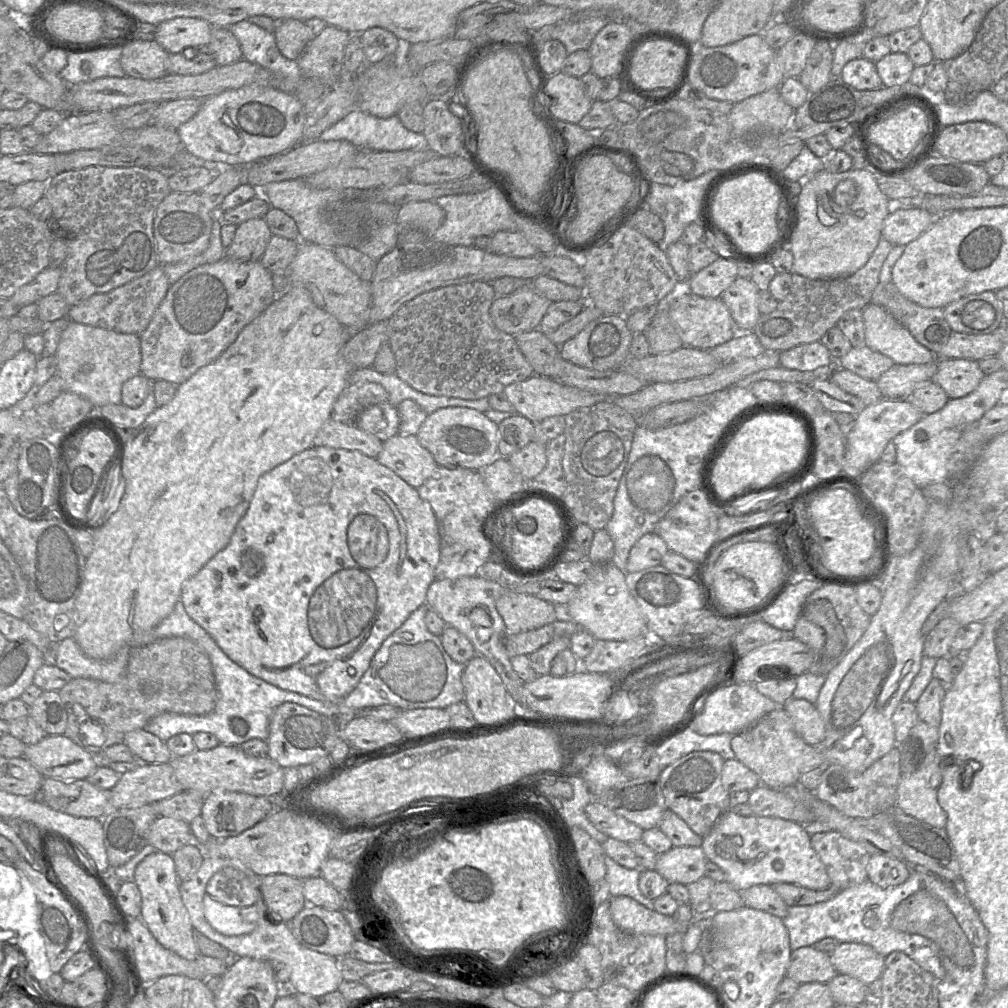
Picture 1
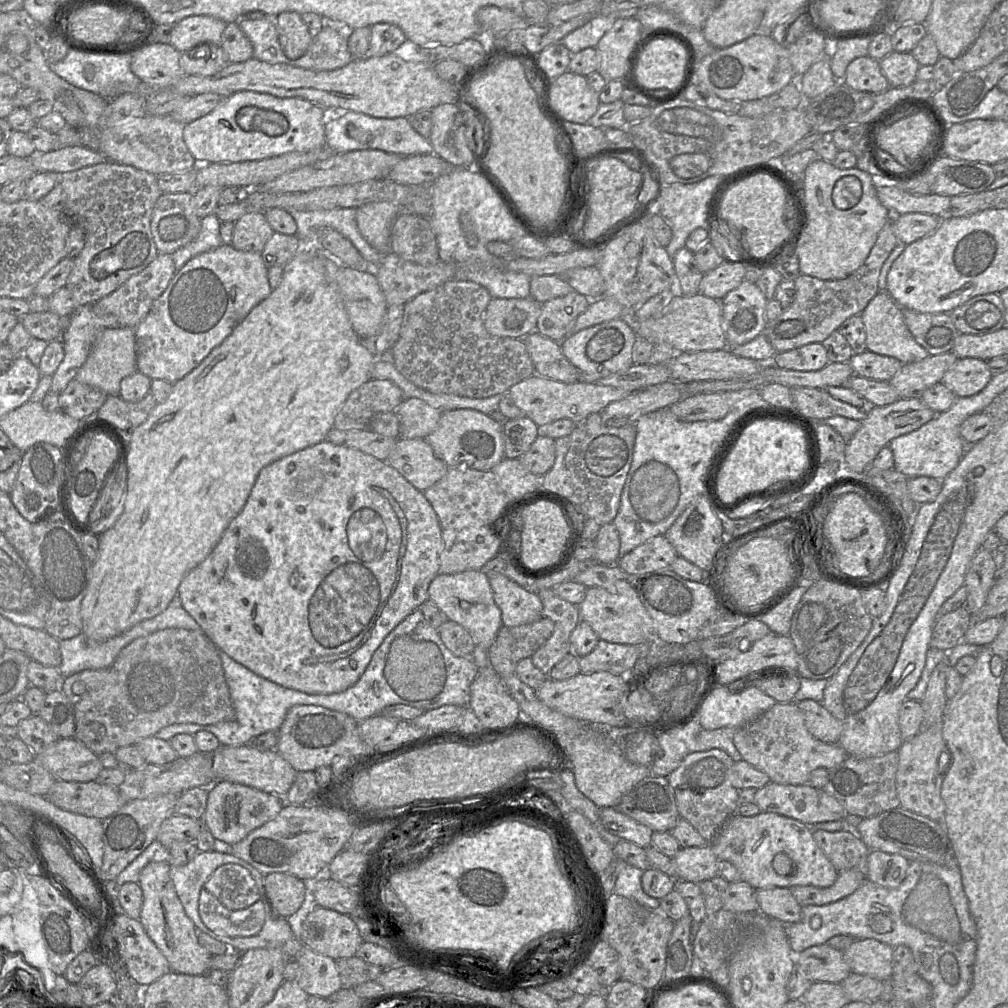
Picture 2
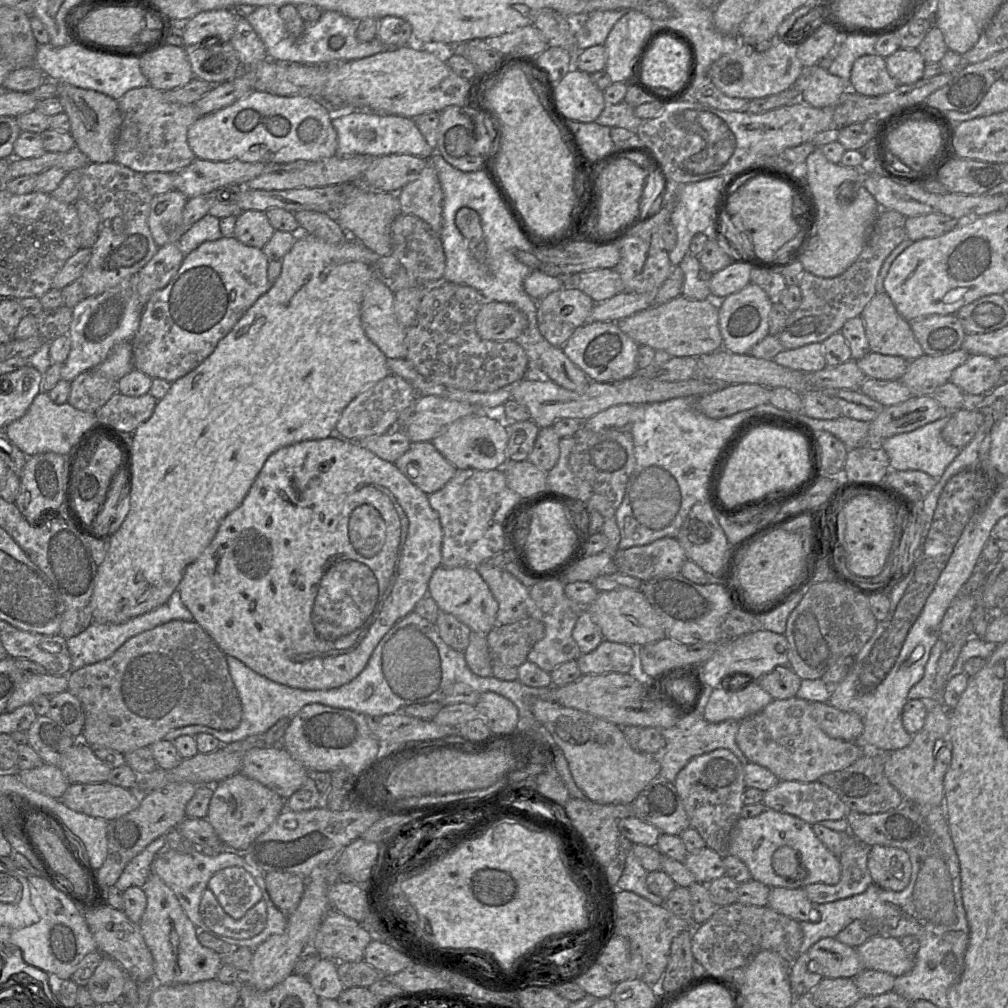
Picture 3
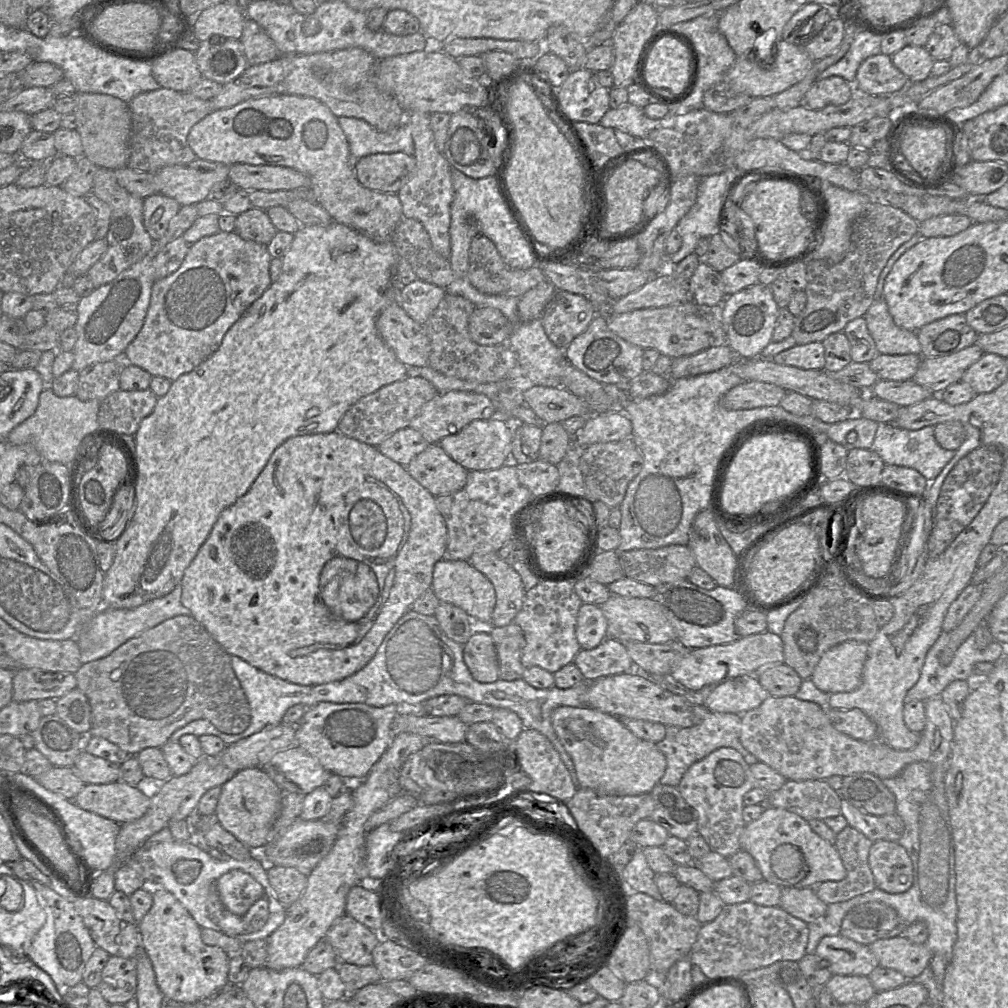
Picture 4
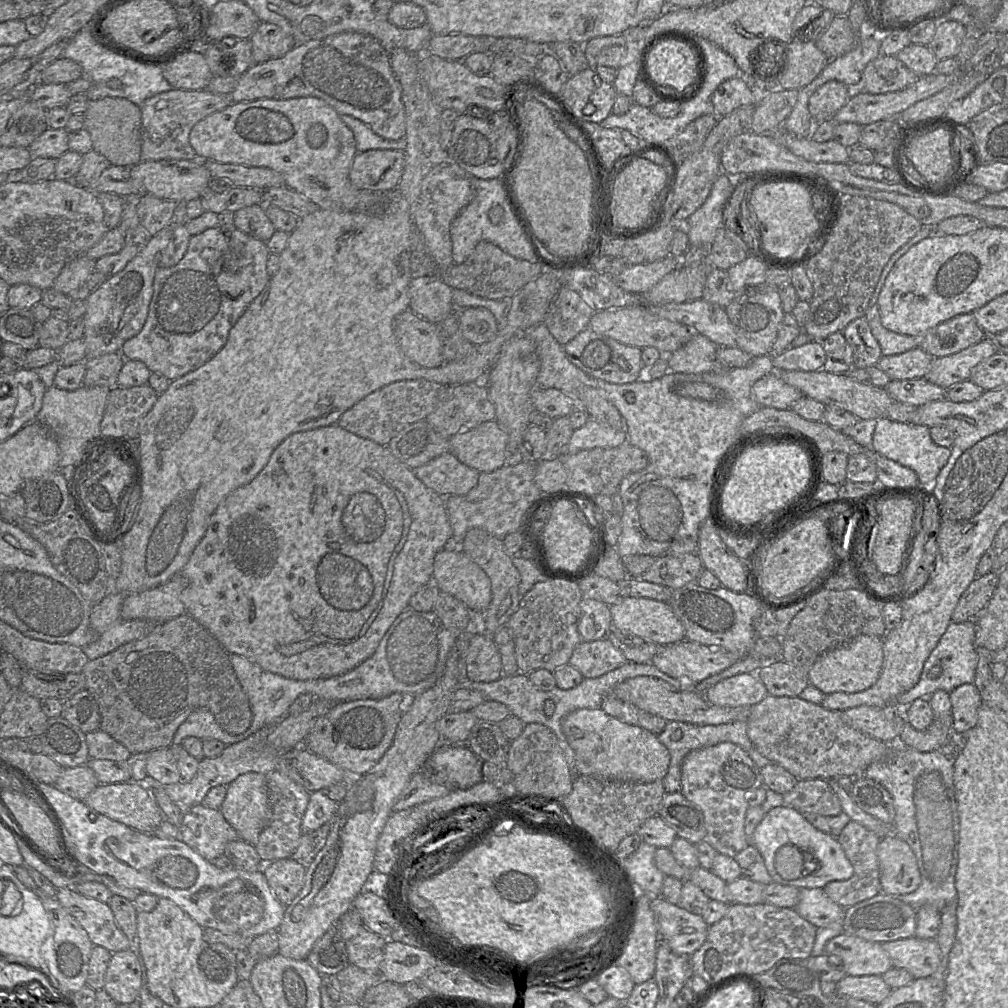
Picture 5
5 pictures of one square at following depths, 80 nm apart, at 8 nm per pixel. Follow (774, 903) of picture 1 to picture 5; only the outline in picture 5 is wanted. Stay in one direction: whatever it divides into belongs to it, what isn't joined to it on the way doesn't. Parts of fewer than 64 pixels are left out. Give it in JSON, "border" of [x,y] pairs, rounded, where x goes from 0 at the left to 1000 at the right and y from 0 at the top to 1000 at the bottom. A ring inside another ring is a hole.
{"border":[[[794,881],[791,906],[811,921],[835,922],[838,902],[825,894],[815,881]]]}

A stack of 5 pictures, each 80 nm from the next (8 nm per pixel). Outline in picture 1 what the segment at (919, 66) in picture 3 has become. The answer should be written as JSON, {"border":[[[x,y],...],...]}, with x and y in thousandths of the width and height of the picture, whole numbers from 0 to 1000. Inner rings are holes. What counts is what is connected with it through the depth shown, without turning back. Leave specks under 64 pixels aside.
{"border":[[[887,52],[874,58],[868,65],[878,86],[898,84],[908,66],[899,53]]]}

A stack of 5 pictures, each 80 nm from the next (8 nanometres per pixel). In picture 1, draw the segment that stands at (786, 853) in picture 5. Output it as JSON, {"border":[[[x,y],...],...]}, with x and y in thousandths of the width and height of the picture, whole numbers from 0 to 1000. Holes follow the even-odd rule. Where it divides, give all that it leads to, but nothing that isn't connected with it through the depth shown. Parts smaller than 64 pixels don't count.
{"border":[[[721,804],[697,830],[695,838],[702,853],[711,857],[728,882],[748,878],[785,876],[806,883],[820,882],[824,874],[805,837],[798,819],[773,811],[734,810]]]}

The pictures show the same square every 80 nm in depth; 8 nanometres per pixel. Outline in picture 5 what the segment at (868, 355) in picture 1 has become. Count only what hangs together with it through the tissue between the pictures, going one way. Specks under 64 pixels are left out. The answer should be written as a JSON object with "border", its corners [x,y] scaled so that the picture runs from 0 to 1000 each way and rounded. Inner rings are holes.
{"border":[[[911,342],[911,343],[907,344],[907,345],[903,346],[903,347],[901,347],[901,348],[899,348],[899,349],[893,350],[893,351],[875,353],[875,354],[873,355],[873,357],[870,359],[869,362],[870,362],[870,364],[872,364],[876,369],[878,369],[878,370],[882,373],[882,375],[883,375],[884,377],[909,376],[909,375],[916,375],[916,374],[919,372],[919,370],[920,370],[920,369],[922,368],[922,366],[923,366],[923,362],[924,362],[924,360],[925,360],[926,355],[931,355],[931,354],[926,354],[926,353],[924,353],[924,352],[923,352],[922,350],[920,350],[917,346],[915,346],[915,344],[914,344],[913,342]]]}

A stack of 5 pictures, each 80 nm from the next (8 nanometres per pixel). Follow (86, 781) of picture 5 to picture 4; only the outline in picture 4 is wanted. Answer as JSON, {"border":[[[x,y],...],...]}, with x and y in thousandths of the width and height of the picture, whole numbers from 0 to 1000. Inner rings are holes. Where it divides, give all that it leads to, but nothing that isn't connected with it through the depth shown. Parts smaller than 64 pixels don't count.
{"border":[[[53,760],[49,765],[33,772],[47,784],[60,788],[68,794],[72,794],[85,779],[75,769],[72,761]]]}

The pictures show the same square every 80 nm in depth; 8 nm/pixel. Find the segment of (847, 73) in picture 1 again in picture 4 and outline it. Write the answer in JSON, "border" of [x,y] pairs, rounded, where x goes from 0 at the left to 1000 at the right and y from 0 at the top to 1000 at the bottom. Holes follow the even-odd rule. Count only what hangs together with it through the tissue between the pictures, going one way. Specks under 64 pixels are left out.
{"border":[[[873,53],[853,63],[847,87],[850,92],[872,94],[891,90],[902,81],[898,73],[886,63],[884,56]]]}

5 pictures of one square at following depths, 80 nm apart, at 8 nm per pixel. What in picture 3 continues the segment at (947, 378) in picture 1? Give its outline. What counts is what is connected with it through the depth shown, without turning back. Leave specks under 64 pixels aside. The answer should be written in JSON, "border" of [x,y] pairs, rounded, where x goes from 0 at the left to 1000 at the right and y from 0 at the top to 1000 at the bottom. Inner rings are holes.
{"border":[[[965,351],[945,367],[942,379],[959,393],[976,393],[993,380],[993,368],[988,356],[975,351]]]}

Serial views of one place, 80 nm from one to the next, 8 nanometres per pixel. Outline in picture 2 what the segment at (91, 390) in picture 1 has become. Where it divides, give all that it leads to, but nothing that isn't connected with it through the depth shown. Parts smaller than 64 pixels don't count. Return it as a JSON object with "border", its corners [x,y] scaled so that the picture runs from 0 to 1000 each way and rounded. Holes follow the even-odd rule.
{"border":[[[108,324],[96,330],[91,345],[74,376],[112,393],[119,391],[120,377],[134,368],[136,368],[136,362],[133,325]]]}

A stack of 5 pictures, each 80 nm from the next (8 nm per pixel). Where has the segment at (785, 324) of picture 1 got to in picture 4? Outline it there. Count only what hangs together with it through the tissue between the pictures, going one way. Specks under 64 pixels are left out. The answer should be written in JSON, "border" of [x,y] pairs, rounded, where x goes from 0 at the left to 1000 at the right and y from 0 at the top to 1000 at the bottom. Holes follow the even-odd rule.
{"border":[[[861,201],[860,206],[845,222],[842,247],[835,259],[821,261],[805,257],[800,261],[801,283],[798,288],[801,300],[798,308],[789,314],[785,334],[791,342],[817,338],[822,332],[835,329],[839,321],[850,314],[856,314],[865,300],[872,273],[883,254],[893,243],[911,230],[911,220],[892,206],[878,201]]]}

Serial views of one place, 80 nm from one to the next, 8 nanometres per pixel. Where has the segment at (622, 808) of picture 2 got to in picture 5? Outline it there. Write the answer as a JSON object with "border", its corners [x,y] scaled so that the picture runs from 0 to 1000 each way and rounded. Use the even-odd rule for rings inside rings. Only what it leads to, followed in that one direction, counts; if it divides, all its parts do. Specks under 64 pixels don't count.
{"border":[[[675,786],[660,788],[653,809],[670,823],[672,830],[688,838],[701,828],[696,805]]]}

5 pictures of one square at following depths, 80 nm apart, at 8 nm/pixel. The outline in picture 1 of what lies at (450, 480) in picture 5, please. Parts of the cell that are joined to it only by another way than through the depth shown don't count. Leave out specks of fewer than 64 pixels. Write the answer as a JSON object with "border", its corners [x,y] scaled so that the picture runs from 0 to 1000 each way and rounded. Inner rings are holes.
{"border":[[[391,432],[380,438],[373,455],[412,485],[435,465],[430,452],[416,439],[413,432]]]}

